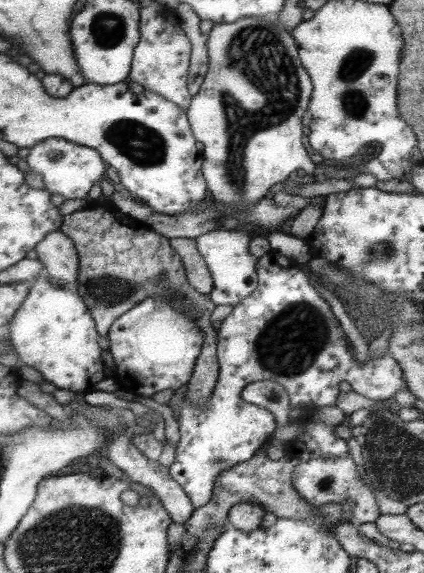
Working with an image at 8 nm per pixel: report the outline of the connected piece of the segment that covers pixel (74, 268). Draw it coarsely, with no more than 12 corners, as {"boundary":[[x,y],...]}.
{"boundary":[[49,232],[34,250],[45,274],[71,288],[80,257],[68,236]]}

